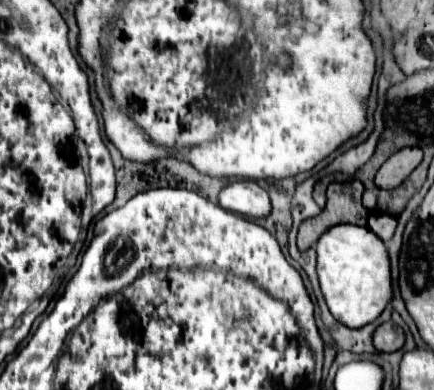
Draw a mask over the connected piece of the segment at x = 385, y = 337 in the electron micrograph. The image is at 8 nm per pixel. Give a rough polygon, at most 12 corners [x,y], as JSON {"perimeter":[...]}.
{"perimeter":[[394,321],[374,333],[374,347],[384,353],[402,349],[406,341]]}

